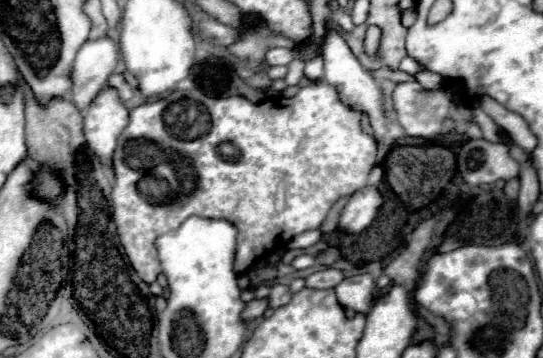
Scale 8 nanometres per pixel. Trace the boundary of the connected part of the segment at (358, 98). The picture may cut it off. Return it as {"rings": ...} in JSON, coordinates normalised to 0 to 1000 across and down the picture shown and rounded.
{"rings":[[[599,56],[599,84],[602,84],[602,89],[599,89],[599,106],[595,106],[595,117],[587,123],[587,134],[584,134],[584,151],[587,151],[587,156],[595,162],[595,173],[599,173],[599,212],[595,212],[595,223],[621,251],[624,279],[628,279],[635,296],[643,296],[643,302],[650,302],[650,307],[657,307],[657,313],[665,313],[665,318],[676,318],[687,363],[694,363],[694,369],[698,369],[698,363],[709,363],[705,307],[702,307],[702,291],[698,291],[702,251],[698,251],[694,229],[687,223],[687,212],[680,207],[680,196],[672,196],[672,190],[661,179],[661,168],[650,156],[650,145],[643,140],[639,117],[635,117],[635,112],[628,106],[628,95],[617,84],[617,73],[613,73],[610,56]]]}

